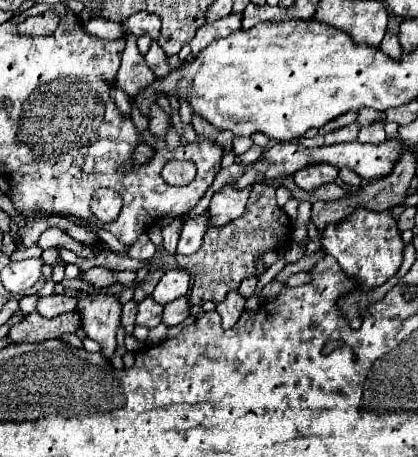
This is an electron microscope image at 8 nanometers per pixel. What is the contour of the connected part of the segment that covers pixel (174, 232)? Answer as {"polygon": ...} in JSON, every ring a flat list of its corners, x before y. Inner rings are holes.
{"polygon":[[173,218,171,224,163,226,163,248,169,254,175,254,175,248,181,236,181,228,183,228,183,218]]}

